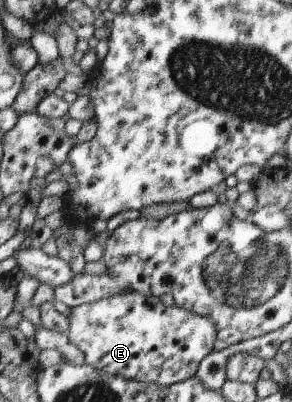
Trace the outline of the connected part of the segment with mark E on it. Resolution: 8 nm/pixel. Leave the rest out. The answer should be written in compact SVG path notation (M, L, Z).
M119 293L93 303L72 307L66 314L69 319L67 339L81 351L84 364L113 376L143 383L168 386L194 375L199 361L213 349L216 333L213 323L175 304L165 306L156 297L140 293Z

